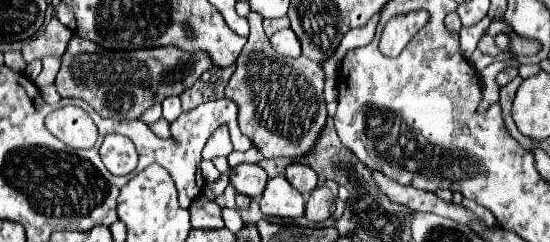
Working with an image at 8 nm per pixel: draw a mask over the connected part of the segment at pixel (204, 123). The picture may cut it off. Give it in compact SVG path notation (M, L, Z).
M217 99L217 101L207 101L207 103L201 103L199 107L195 107L193 111L189 113L183 113L177 117L177 121L171 125L171 137L169 139L159 139L153 135L153 131L139 119L135 121L113 121L113 119L103 119L99 117L93 109L87 111L91 115L91 119L95 121L97 129L99 129L99 139L97 143L103 141L103 137L107 133L129 133L129 139L135 143L137 147L137 153L139 153L139 165L137 165L137 171L157 163L161 167L165 167L171 175L171 179L175 181L175 187L179 191L179 205L183 209L187 209L191 205L191 201L203 191L203 177L199 175L199 161L201 161L201 151L207 143L207 139L215 133L215 129L223 123L229 125L229 131L231 131L231 143L233 143L233 149L235 151L247 151L253 147L251 139L245 137L241 131L239 131L239 125L237 125L237 105L231 101L231 99Z

